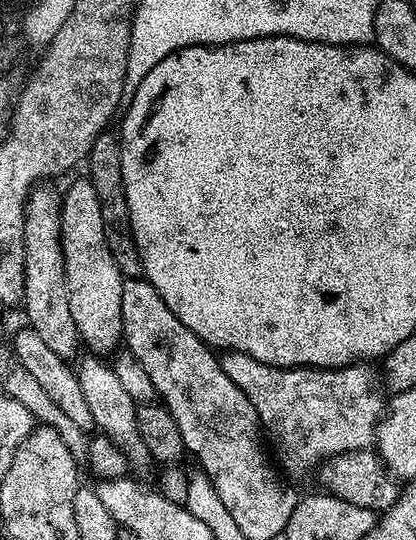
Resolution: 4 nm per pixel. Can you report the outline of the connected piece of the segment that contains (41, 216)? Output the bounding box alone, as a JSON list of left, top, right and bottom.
[23,183,82,359]

